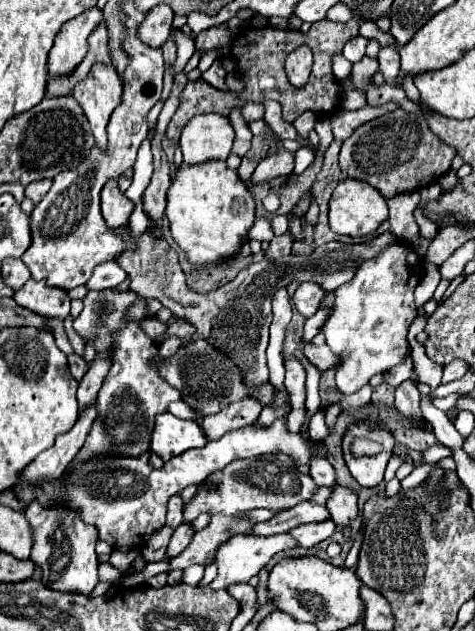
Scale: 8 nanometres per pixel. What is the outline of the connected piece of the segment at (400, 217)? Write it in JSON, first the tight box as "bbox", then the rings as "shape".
{"bbox":[387,191,421,243],"shape":[[[411,191],[387,201],[391,231],[407,243],[415,243],[419,239],[419,225],[415,223],[413,217],[413,211],[419,205],[419,201],[421,201],[419,191]]]}

